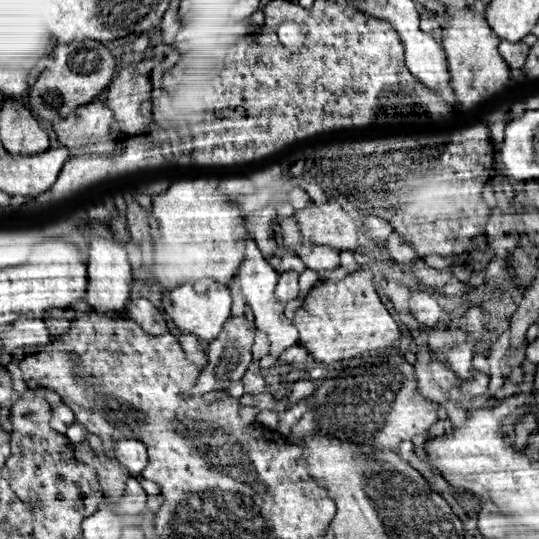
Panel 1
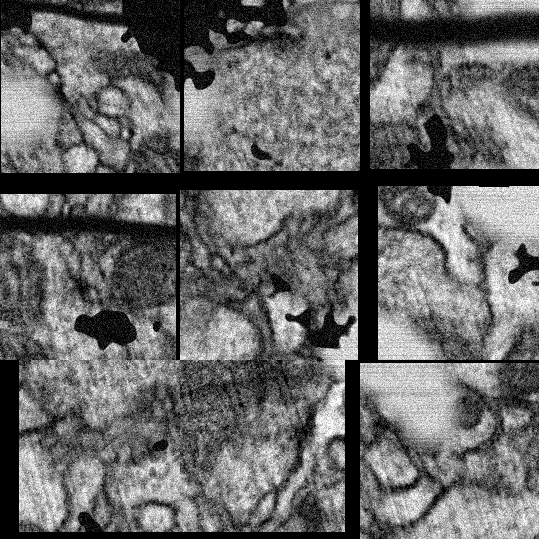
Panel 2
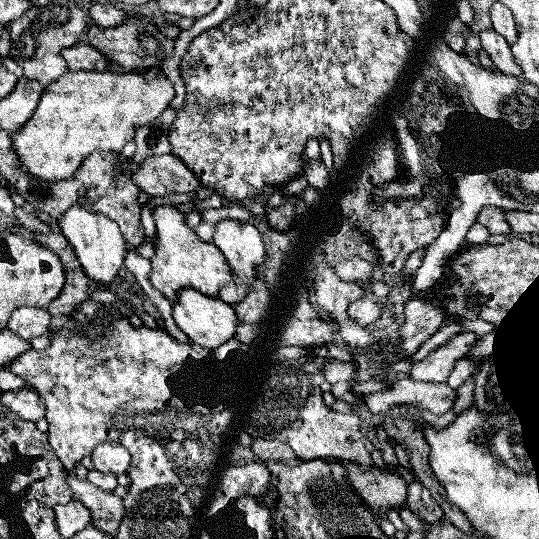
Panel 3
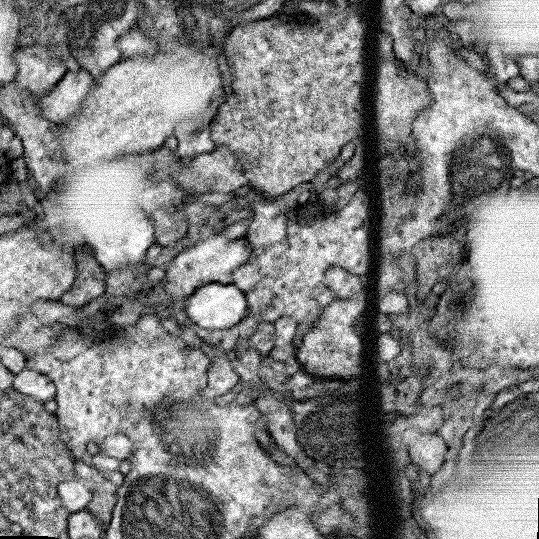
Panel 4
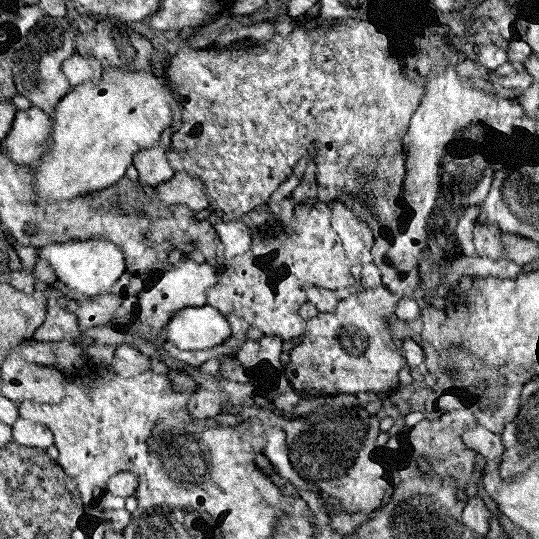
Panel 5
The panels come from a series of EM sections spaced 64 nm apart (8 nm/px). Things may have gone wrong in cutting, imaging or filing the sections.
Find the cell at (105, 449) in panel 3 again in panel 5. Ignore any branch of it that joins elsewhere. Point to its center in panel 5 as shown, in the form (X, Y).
(126, 485)

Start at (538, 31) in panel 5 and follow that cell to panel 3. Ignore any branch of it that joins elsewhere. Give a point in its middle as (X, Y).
(504, 24)

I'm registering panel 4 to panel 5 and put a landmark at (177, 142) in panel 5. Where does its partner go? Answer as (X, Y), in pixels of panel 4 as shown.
(224, 113)

